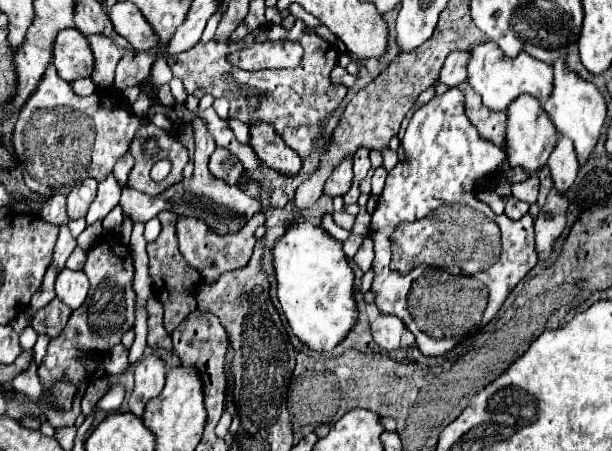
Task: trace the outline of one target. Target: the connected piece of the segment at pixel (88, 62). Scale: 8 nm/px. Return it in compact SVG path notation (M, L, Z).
M74 28L62 30L54 42L54 66L60 78L66 82L88 78L92 74L92 50L88 40Z

